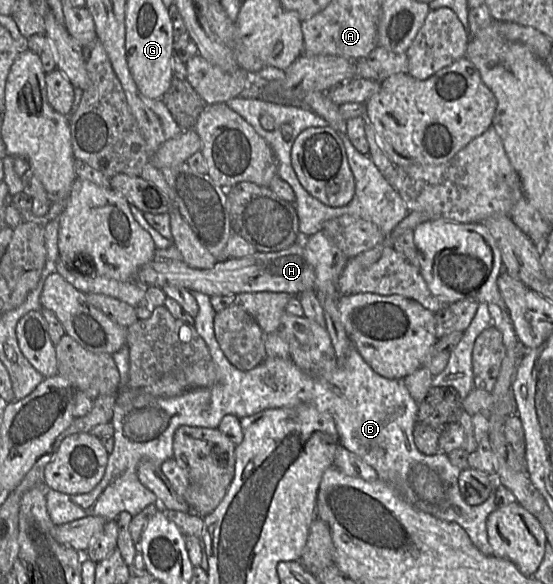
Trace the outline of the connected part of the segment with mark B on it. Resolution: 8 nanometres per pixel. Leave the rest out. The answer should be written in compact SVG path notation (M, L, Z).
M200 292L192 293L198 304L193 326L206 343L215 363L216 383L210 387L187 389L169 398L127 389L128 349L125 346L114 353L120 373L119 389L121 386L123 389L117 394L114 415L110 421L114 427L114 447L109 454L104 476L92 491L85 494L71 495L46 489L46 508L54 525L89 516L113 521L121 512L135 516L147 506L159 504L156 495L139 481L137 468L141 461L151 461L160 466L173 458L173 438L180 426L217 428L226 415L241 419L269 408L310 404L332 416L339 444L375 469L379 478L390 484L405 501L438 519L458 524L483 554L492 555L486 522L489 514L498 508L494 493L482 504L467 504L458 485L462 469L450 462L448 454L438 452L426 455L419 451L414 442L419 404L402 380L388 379L376 373L353 346L343 363L331 374L322 376L305 373L291 358L278 357L266 358L249 371L238 370L228 361L215 338L216 312L210 297Z

